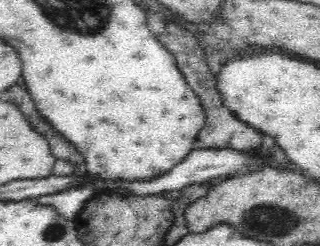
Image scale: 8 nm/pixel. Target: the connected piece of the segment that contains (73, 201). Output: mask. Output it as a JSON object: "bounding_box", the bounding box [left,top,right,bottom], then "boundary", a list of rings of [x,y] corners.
{"bounding_box":[37,187,94,221],"boundary":[[[77,187],[77,189],[67,189],[61,193],[53,195],[40,195],[37,201],[41,205],[51,205],[57,213],[60,213],[69,221],[76,221],[85,203],[93,198],[94,189],[92,187]]]}

